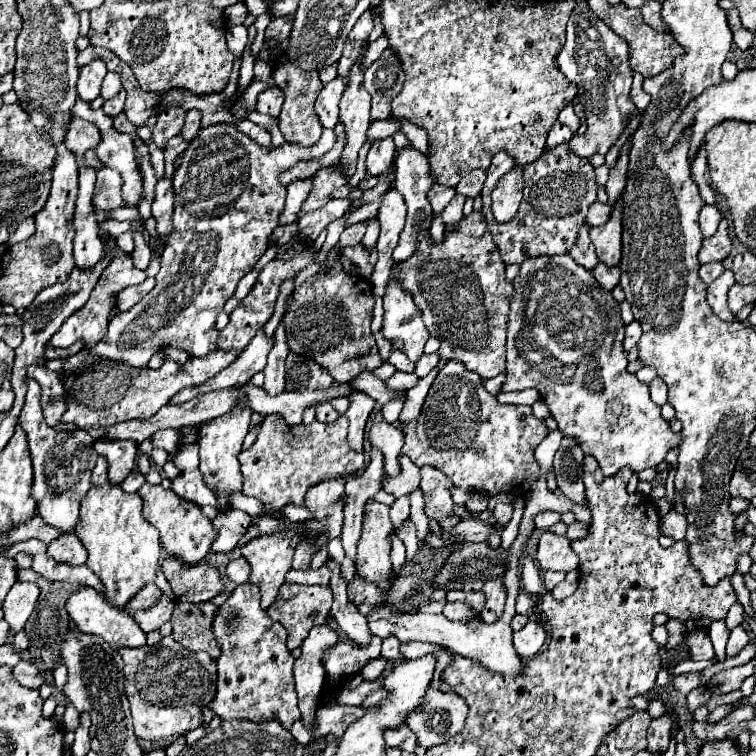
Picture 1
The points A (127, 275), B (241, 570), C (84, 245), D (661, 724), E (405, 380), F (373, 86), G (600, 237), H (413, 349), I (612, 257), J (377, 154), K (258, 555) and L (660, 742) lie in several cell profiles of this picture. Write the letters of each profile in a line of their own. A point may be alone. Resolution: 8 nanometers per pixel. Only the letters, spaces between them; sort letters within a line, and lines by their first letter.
A
B
C
D L
E
F
G I
H
J
K

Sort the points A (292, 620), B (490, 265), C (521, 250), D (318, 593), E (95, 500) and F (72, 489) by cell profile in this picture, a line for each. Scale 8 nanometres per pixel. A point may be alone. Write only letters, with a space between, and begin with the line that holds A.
A D
B
C
E
F

